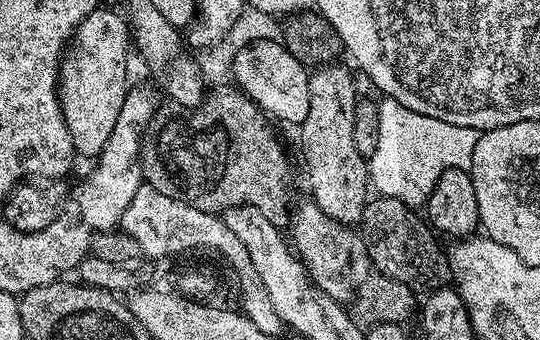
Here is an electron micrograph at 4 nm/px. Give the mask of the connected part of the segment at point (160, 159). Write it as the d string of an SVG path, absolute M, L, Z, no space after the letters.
M234 86L207 93L196 108L183 109L172 119L159 123L155 135L142 140L143 178L146 186L161 189L165 197L173 197L193 205L193 209L222 213L234 207L261 209L276 225L288 222L293 210L291 199L291 159L274 131L272 120L253 100Z

